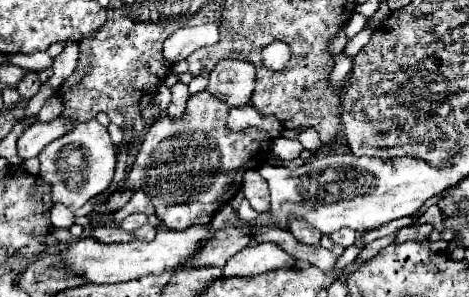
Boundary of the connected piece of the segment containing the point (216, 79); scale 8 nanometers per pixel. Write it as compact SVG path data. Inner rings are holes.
M221 60L209 76L209 92L229 108L249 104L255 90L255 66L245 60Z

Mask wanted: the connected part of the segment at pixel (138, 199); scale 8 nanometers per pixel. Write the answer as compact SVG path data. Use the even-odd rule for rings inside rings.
M137 190L137 192L133 194L133 198L131 198L117 214L121 214L121 218L125 218L125 216L129 216L129 214L133 214L133 212L143 212L143 214L147 214L147 216L155 214L153 204L151 204L151 200L145 196L143 190Z

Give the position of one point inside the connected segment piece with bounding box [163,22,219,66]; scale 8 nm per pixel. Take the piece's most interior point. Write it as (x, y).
(178, 46)

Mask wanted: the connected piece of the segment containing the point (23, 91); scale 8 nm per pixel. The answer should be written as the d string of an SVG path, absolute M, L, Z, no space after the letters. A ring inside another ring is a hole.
M29 72L29 74L25 76L25 80L23 80L23 82L19 82L17 92L19 92L23 98L31 100L31 98L33 98L33 96L39 92L39 86L41 86L41 82L37 80L37 76Z

